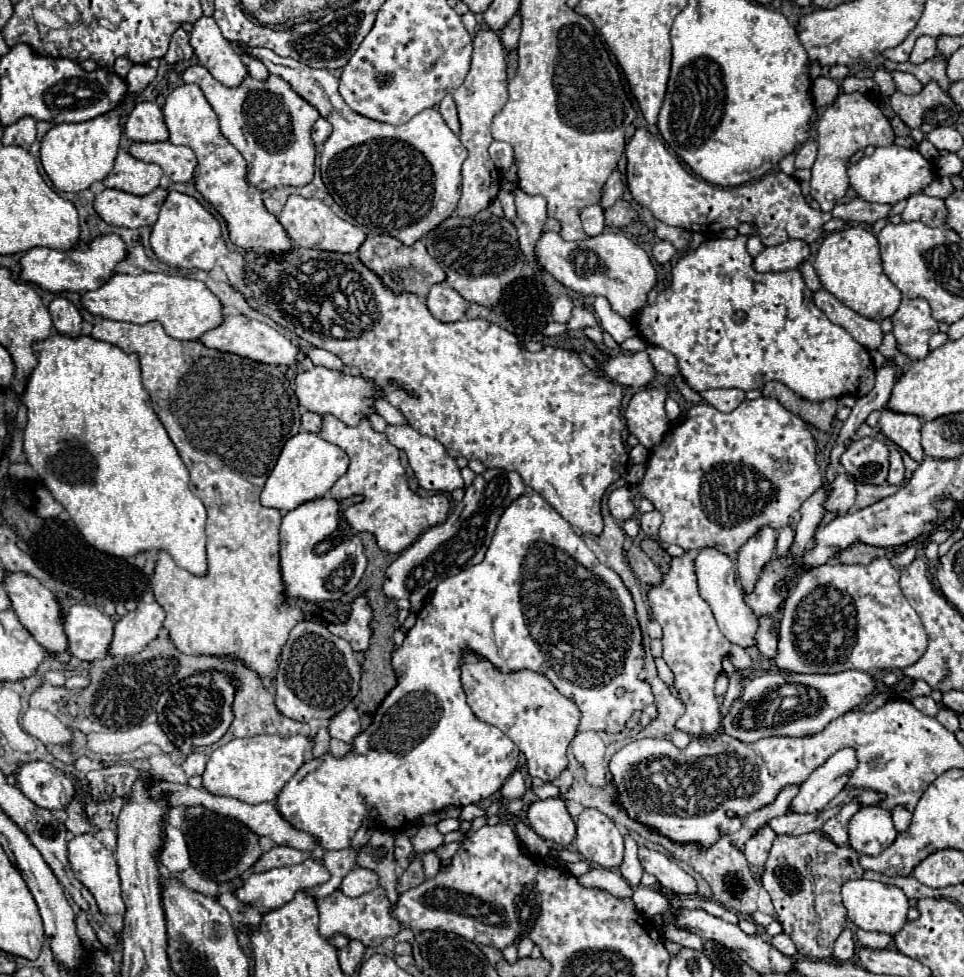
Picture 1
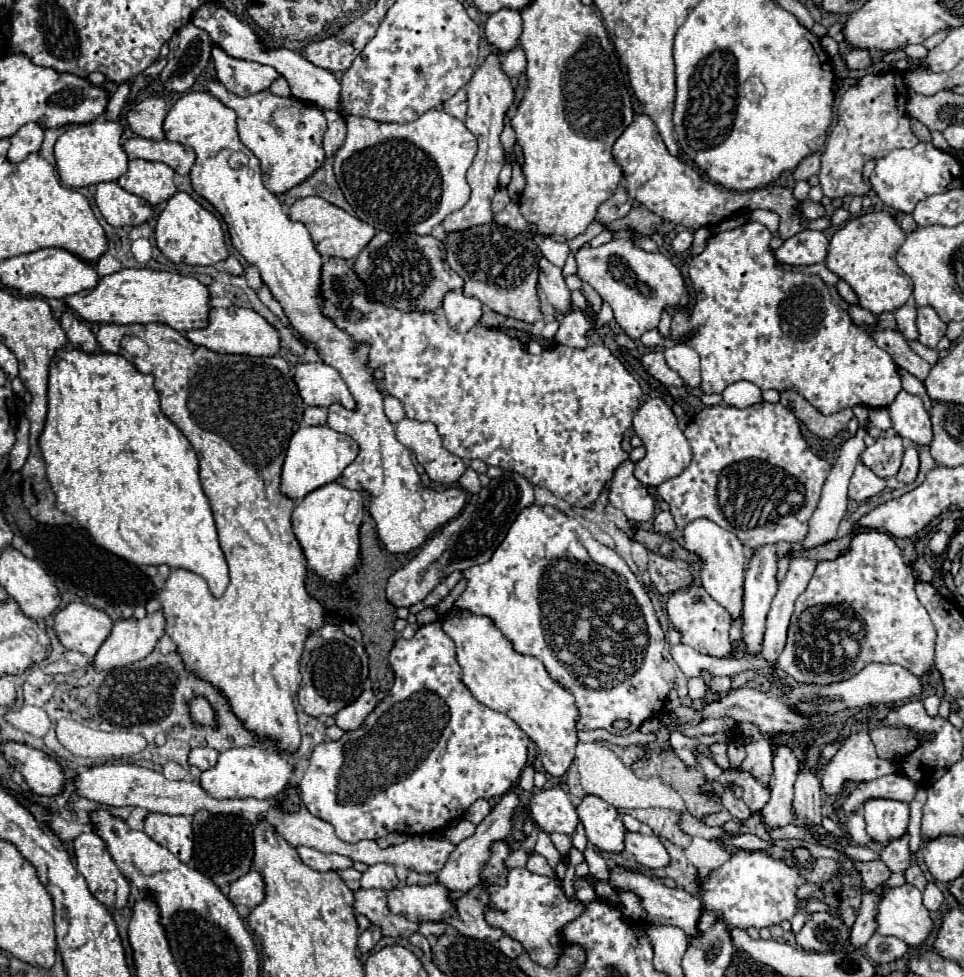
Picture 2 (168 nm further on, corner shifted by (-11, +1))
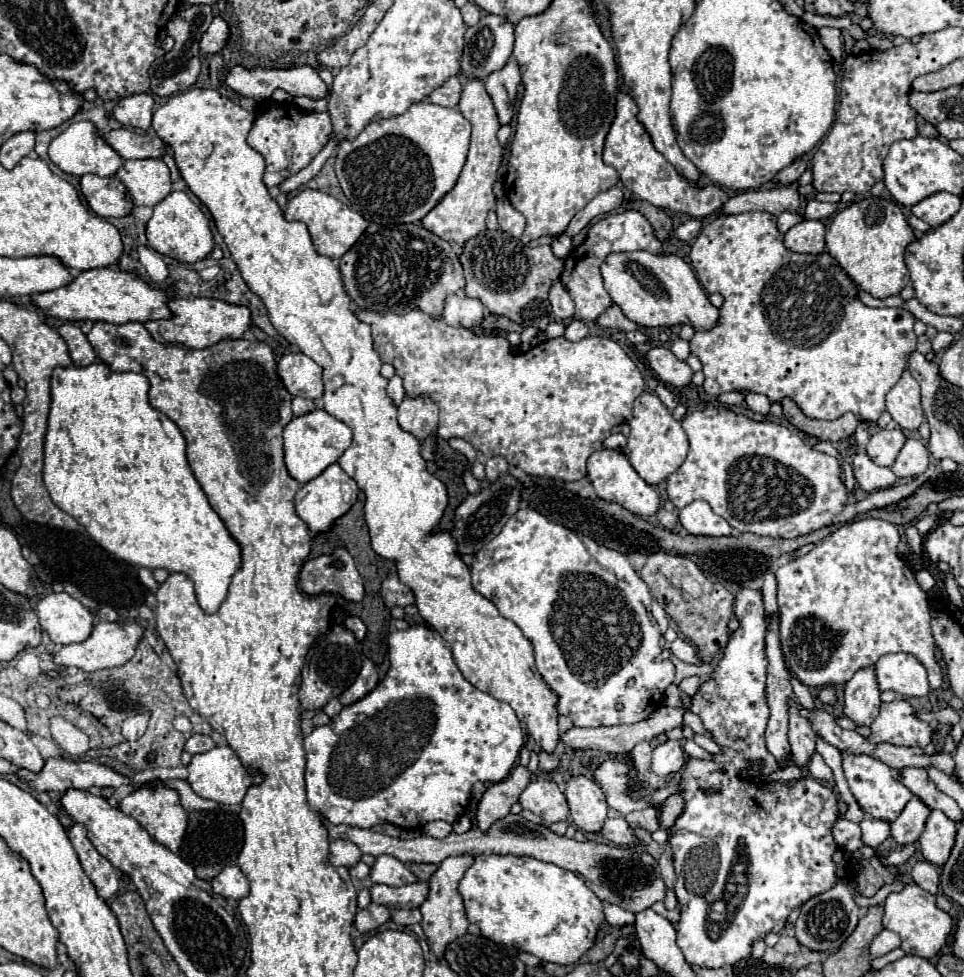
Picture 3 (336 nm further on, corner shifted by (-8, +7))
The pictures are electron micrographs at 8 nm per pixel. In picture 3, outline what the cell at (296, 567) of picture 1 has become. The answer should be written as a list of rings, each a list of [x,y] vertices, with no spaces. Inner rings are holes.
[[[332,463],[296,493],[296,511],[312,533],[328,531],[350,509],[350,503],[342,501],[340,485],[344,481],[350,481],[350,477],[338,463]]]

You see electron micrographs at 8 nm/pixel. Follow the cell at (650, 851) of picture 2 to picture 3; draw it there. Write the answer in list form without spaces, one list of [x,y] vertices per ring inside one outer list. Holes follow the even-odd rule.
[[[608,817],[600,829],[600,835],[614,843],[614,845],[632,845],[634,843],[634,831],[626,823],[624,817]]]

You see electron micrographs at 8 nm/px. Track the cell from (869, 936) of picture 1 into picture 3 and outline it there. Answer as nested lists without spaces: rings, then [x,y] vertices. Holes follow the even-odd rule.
[[[884,929],[880,935],[874,937],[874,941],[870,945],[870,955],[872,957],[882,957],[882,955],[886,955],[888,951],[892,951],[896,947],[900,947],[900,937],[896,933]]]

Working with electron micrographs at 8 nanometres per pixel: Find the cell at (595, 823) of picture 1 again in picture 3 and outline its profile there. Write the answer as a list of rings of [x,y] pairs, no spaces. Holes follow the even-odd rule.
[[[576,775],[566,783],[564,795],[568,799],[572,821],[578,829],[598,833],[608,813],[608,803],[602,789],[592,779]]]

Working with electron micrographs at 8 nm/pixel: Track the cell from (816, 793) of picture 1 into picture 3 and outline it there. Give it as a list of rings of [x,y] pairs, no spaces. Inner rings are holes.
[[[862,667],[844,685],[844,715],[858,725],[870,725],[880,709],[880,689],[874,667]]]

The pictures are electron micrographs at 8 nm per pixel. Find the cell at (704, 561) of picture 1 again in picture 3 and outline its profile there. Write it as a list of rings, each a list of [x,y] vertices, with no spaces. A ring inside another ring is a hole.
[[[702,499],[682,507],[678,513],[678,519],[690,535],[730,535],[732,533],[726,519],[716,515],[712,507]]]

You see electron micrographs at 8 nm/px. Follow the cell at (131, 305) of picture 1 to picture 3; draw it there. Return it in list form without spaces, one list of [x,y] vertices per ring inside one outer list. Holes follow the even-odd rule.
[[[116,267],[88,269],[78,273],[72,283],[32,295],[32,301],[38,309],[42,309],[48,317],[58,317],[62,321],[106,321],[114,325],[124,325],[130,321],[150,321],[150,319],[166,319],[170,317],[168,309],[170,295],[164,289],[152,289],[148,283],[138,279],[134,273],[116,271]]]

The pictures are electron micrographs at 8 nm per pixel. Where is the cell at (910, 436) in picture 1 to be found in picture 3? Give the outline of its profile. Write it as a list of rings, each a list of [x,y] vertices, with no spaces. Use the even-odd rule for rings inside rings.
[[[904,371],[900,381],[886,395],[886,411],[902,429],[912,431],[920,427],[924,419],[920,405],[920,385],[910,375],[910,371]]]

